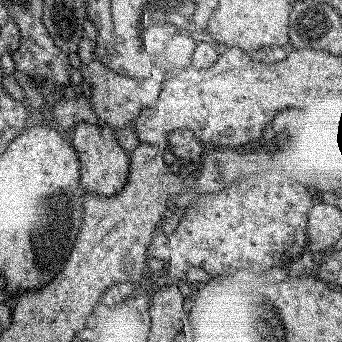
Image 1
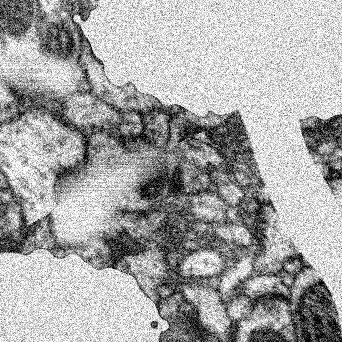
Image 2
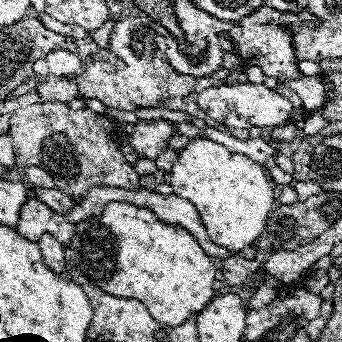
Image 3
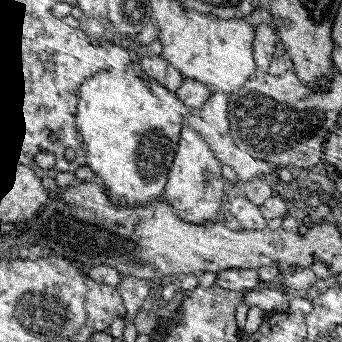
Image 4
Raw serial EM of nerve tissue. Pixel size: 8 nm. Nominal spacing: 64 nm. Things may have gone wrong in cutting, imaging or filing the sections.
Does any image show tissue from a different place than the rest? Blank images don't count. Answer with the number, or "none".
3

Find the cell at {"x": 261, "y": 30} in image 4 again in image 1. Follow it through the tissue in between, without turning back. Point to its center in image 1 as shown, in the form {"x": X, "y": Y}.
{"x": 179, "y": 52}

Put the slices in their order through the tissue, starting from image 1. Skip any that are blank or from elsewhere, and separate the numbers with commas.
1, 2, 4

